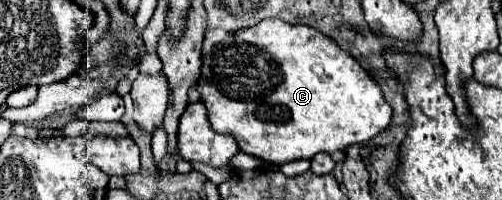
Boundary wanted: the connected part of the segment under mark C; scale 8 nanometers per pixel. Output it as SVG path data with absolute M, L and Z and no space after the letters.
M262 19L260 23L248 27L248 29L242 29L242 31L236 31L232 35L232 43L226 43L226 45L220 45L220 47L214 47L212 53L208 53L204 59L202 59L202 75L200 75L200 81L198 81L198 93L200 93L200 99L202 103L206 105L208 109L208 121L210 121L210 127L216 131L216 133L222 133L222 135L230 135L236 139L240 151L244 153L250 153L266 163L274 163L274 165L284 165L284 163L290 163L290 161L298 161L298 159L312 159L316 153L320 151L326 151L326 153L332 153L332 151L344 151L348 145L354 145L354 143L364 143L368 139L372 139L378 131L382 131L384 127L388 127L390 123L390 117L392 117L392 109L390 105L386 103L378 83L370 77L370 73L366 73L360 63L356 59L352 59L346 51L342 51L330 37L322 35L320 31L316 29L310 29L306 25L290 25L290 23L284 23L280 19Z

